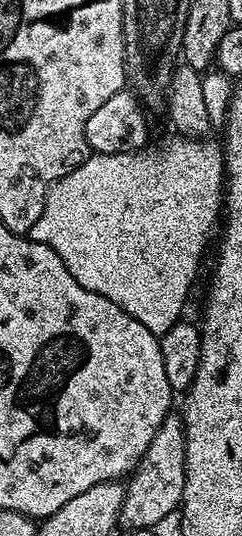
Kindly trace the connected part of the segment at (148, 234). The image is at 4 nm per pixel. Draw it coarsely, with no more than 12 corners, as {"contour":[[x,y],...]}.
{"contour":[[202,139],[88,155],[30,239],[160,337],[225,165]]}

